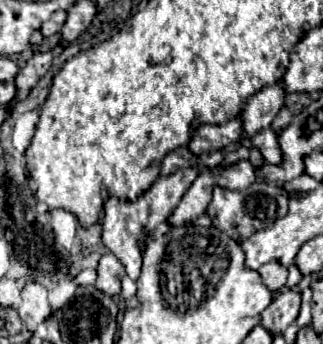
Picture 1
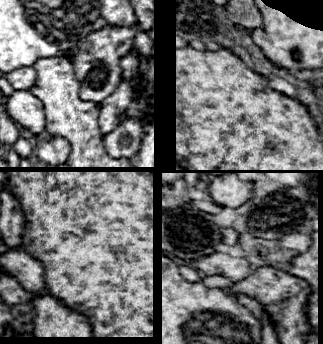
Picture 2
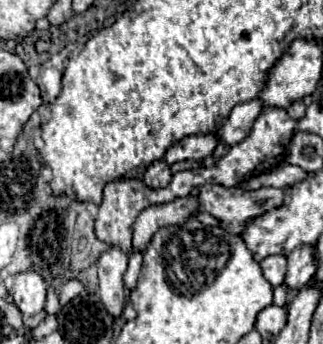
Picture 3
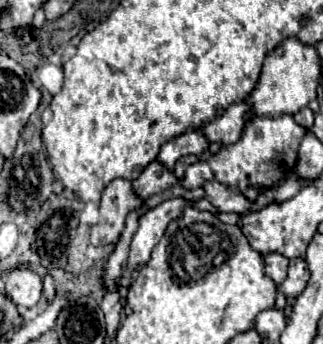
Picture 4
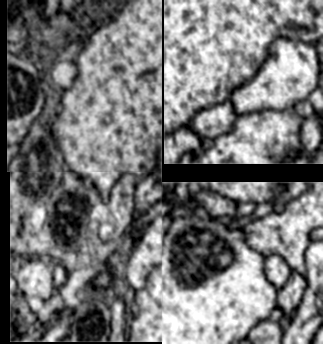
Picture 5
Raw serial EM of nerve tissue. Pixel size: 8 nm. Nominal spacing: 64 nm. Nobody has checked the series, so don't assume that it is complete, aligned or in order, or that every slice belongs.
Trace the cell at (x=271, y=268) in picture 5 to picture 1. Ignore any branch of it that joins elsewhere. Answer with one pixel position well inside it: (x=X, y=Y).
(x=274, y=275)

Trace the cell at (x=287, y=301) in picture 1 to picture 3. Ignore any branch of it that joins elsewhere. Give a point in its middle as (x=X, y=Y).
(x=271, y=320)

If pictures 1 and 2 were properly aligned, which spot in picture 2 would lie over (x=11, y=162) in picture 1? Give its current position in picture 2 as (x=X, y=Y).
(x=219, y=29)

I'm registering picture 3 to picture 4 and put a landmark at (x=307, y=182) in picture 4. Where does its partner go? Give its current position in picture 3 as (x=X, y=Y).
(x=306, y=173)

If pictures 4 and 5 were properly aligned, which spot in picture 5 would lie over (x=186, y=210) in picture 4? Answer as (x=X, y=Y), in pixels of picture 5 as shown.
(x=185, y=222)

